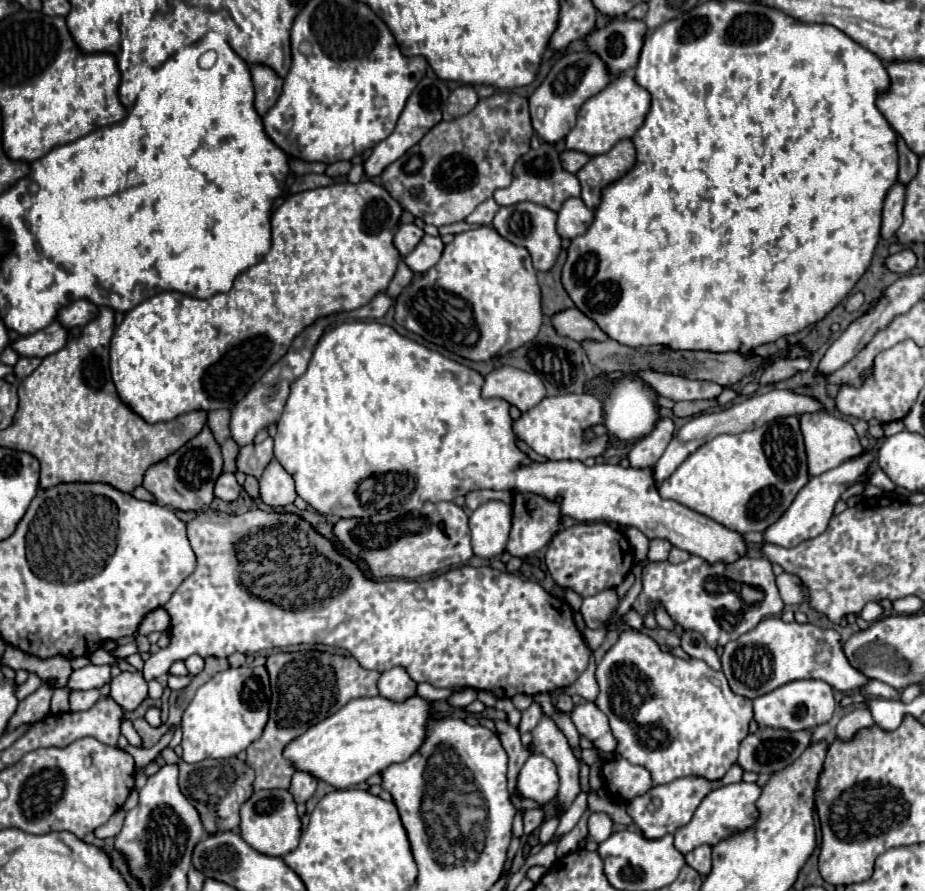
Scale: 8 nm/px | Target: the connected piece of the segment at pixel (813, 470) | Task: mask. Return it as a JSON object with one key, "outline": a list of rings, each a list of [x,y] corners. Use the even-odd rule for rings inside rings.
{"outline":[[[820,410],[820,412],[800,416],[800,426],[804,428],[804,444],[806,444],[806,454],[808,454],[810,476],[824,474],[826,470],[832,470],[832,468],[840,466],[842,462],[862,454],[862,446],[858,442],[858,436],[856,436],[852,424],[842,418],[836,418],[828,412]]]}

